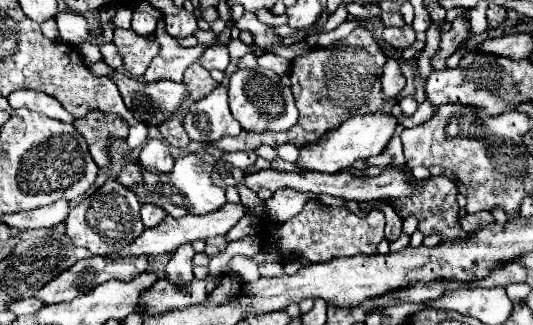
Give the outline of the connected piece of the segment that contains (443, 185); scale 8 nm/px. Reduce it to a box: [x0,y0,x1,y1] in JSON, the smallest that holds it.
[389,172,467,240]

